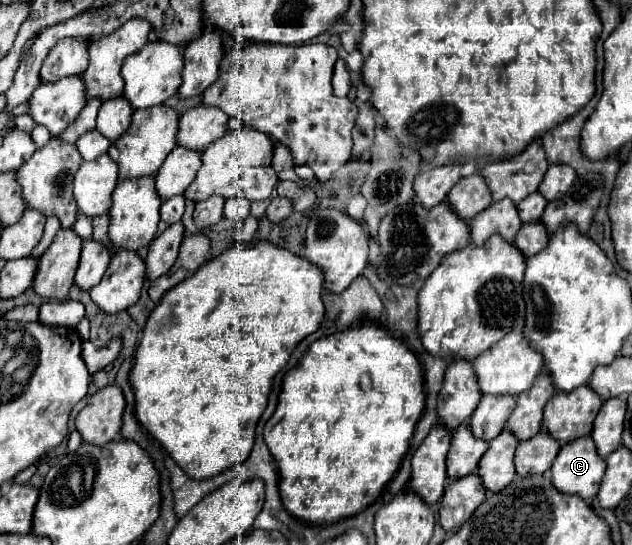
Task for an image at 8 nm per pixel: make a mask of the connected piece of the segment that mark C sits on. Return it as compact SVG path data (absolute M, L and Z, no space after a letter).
M587 435L561 447L551 467L551 477L559 491L569 495L577 493L585 501L591 501L599 491L605 467L607 463L597 453L595 441Z

